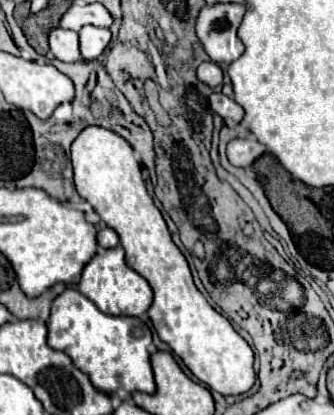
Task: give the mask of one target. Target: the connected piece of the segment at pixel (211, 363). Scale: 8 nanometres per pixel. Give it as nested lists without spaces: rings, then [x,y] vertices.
[[[86,127],[74,139],[70,149],[74,183],[100,219],[118,233],[126,251],[126,263],[140,273],[154,291],[148,317],[158,337],[182,359],[182,363],[208,389],[220,395],[242,395],[254,385],[254,353],[250,345],[234,331],[230,321],[220,315],[196,289],[186,257],[174,245],[166,221],[154,207],[142,179],[132,145],[104,127]]]

